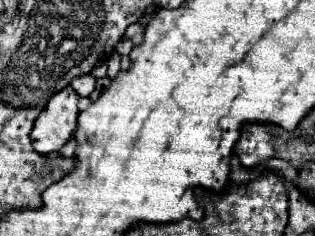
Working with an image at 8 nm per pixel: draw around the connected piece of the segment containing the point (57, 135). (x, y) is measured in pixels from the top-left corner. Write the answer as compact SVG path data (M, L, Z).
M72 86L60 90L46 104L34 122L32 146L38 154L46 156L58 152L74 134L78 118L78 94Z

